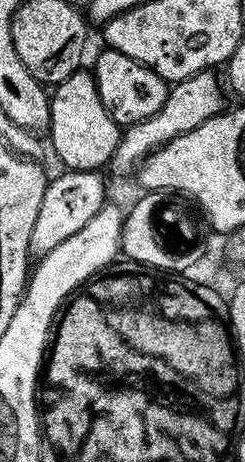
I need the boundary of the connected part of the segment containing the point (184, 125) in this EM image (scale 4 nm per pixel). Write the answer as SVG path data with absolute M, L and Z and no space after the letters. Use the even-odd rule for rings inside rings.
M209 68L190 76L186 80L175 83L166 96L166 104L154 112L146 120L136 122L132 126L123 127L118 148L114 148L114 156L110 163L110 171L116 178L124 178L127 174L135 175L139 171L144 159L152 155L159 146L165 146L170 140L198 128L206 120L221 113L225 109L225 87L215 69Z

